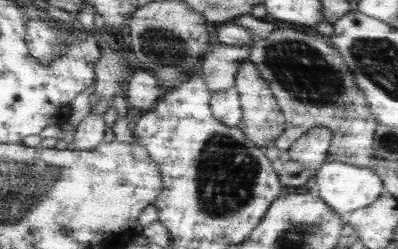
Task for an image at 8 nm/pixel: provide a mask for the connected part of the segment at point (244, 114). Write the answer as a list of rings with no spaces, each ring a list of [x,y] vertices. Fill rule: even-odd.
[[[249,60],[241,61],[239,69],[235,73],[234,87],[239,96],[239,106],[241,108],[241,120],[239,120],[236,127],[239,128],[239,131],[245,135],[248,141],[263,150],[285,128],[280,108],[277,106],[269,87],[267,87],[267,83],[261,78],[259,71],[255,69],[255,65]]]

